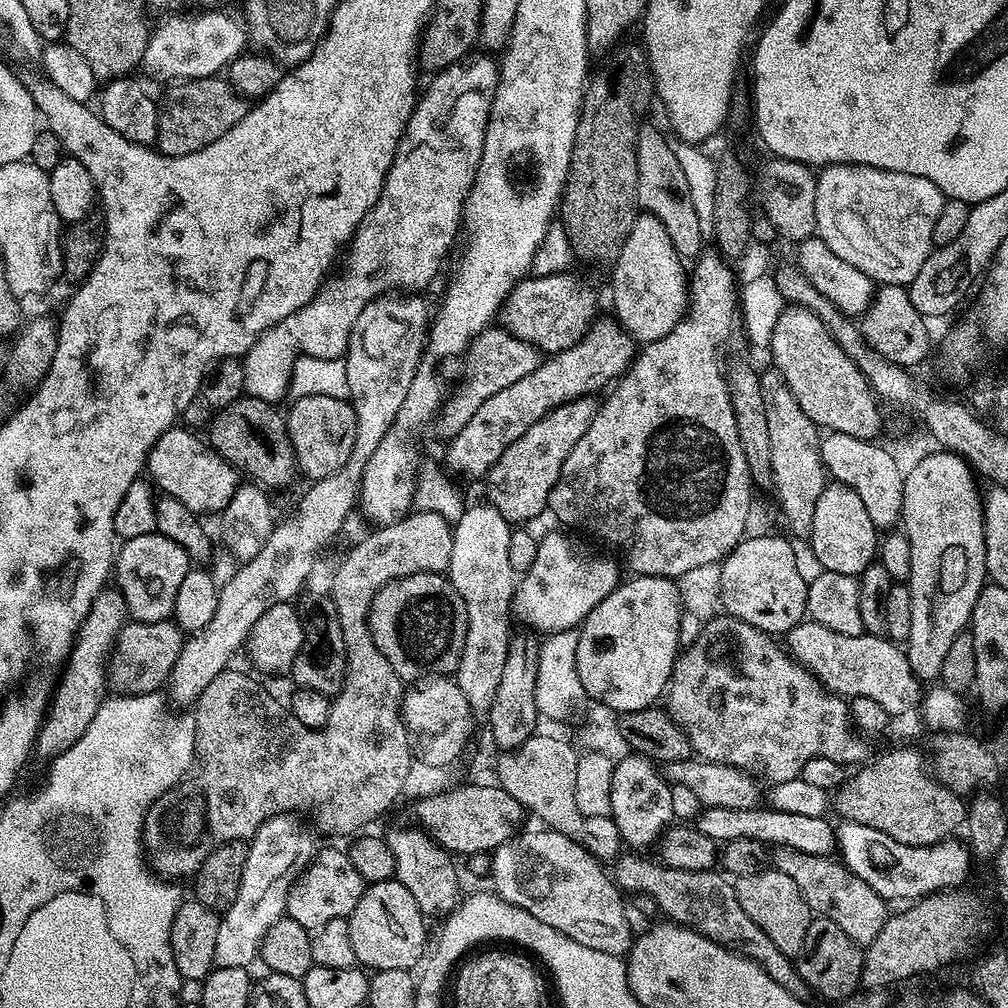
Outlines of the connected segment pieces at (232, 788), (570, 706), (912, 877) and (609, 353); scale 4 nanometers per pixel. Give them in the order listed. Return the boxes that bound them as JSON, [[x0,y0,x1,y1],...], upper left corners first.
[[144,510,453,878],[535,629,630,760],[836,820,974,902],[443,319,633,480]]

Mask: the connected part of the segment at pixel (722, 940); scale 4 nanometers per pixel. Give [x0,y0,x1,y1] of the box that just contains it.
[610,854,810,1000]

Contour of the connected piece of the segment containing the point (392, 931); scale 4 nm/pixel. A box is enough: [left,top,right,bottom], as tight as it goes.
[347,879,425,972]

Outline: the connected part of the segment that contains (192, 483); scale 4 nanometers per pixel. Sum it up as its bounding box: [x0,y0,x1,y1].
[146,426,242,514]

